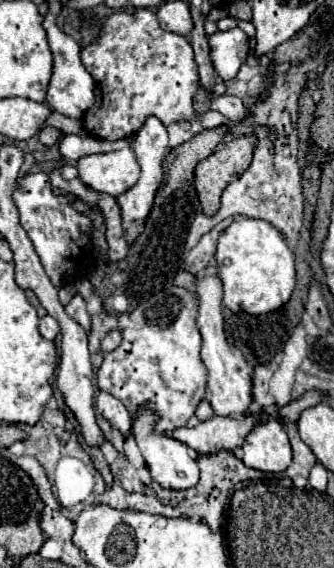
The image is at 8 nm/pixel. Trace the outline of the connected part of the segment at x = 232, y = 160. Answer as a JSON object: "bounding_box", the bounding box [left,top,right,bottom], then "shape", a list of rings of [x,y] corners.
{"bounding_box":[196,135,258,215],"shape":[[[254,135],[230,139],[216,153],[198,163],[196,191],[206,215],[214,215],[220,209],[220,195],[226,185],[250,167],[256,143],[258,139]]]}

